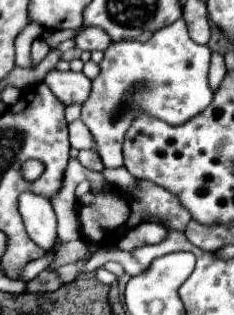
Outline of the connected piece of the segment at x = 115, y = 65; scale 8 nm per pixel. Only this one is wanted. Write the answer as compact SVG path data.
M183 19L159 29L149 41L113 41L105 49L105 57L99 63L101 73L93 79L91 97L81 111L81 121L93 133L105 167L123 165L123 139L139 113L169 125L181 125L211 103L209 55L211 49L207 45L199 45L189 37Z

